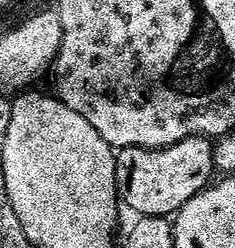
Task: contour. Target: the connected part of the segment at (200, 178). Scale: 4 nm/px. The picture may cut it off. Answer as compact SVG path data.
M188 136L171 146L163 146L161 150L145 150L143 146L124 146L114 155L114 182L118 186L118 197L126 202L138 216L161 218L173 216L192 196L196 196L211 185L210 178L216 174L213 160L214 147L211 139L205 136Z

